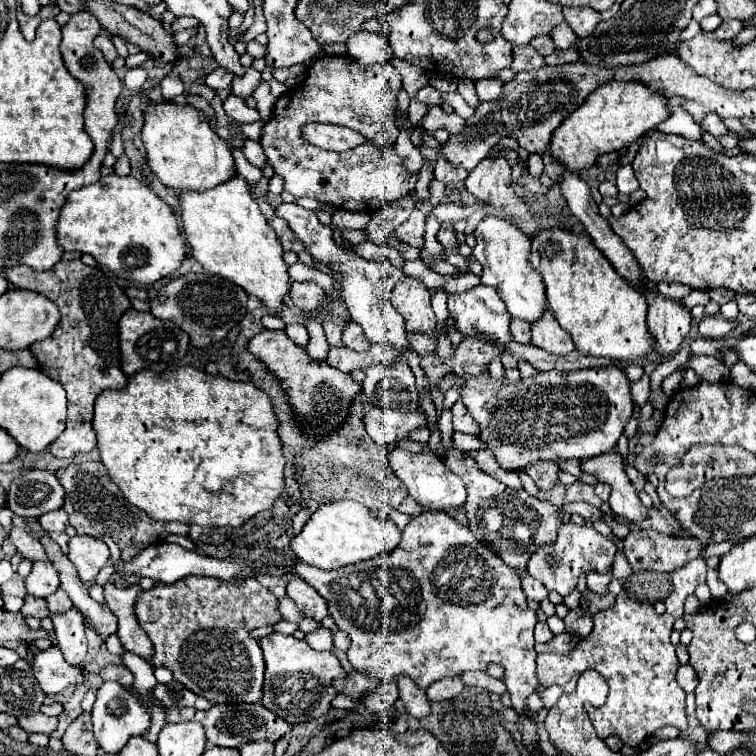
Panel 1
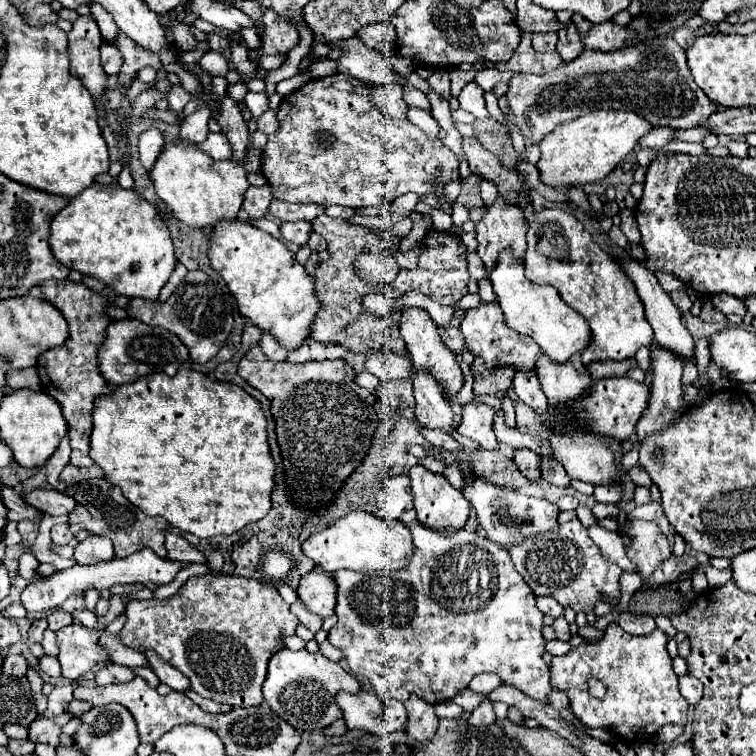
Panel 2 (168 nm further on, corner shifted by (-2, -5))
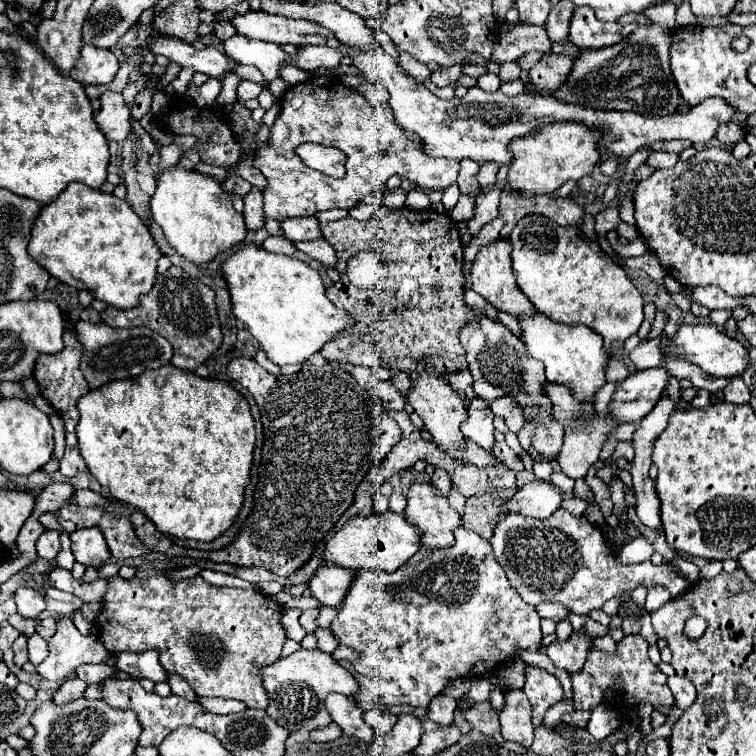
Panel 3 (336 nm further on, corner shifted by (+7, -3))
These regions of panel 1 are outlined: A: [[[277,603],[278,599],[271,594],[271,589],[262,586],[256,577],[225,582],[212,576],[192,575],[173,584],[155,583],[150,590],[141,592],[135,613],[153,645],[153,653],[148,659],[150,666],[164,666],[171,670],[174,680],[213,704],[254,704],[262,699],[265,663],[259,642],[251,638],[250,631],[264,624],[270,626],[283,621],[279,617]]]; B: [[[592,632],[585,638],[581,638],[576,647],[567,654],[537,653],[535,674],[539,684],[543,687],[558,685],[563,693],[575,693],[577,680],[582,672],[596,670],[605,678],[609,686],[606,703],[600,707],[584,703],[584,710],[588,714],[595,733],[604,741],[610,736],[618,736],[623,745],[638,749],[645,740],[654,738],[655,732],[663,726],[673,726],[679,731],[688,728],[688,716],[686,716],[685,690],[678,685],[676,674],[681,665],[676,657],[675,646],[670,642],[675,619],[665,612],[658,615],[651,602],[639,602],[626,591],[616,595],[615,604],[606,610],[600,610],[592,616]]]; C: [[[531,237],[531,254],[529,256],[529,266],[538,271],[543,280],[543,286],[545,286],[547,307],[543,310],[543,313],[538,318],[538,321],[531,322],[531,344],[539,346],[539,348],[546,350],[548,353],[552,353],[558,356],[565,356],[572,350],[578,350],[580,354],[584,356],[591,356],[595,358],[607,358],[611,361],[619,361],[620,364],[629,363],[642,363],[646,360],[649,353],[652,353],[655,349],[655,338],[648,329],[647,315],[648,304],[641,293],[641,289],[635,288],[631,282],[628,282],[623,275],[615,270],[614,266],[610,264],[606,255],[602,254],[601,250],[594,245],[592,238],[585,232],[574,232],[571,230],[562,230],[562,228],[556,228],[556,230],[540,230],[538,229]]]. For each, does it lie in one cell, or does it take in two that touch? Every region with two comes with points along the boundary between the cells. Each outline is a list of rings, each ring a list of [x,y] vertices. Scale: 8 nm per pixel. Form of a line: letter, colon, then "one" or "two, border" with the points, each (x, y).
A: one
B: one
C: two, border (547, 307), (551, 310), (557, 323), (570, 336), (575, 348)

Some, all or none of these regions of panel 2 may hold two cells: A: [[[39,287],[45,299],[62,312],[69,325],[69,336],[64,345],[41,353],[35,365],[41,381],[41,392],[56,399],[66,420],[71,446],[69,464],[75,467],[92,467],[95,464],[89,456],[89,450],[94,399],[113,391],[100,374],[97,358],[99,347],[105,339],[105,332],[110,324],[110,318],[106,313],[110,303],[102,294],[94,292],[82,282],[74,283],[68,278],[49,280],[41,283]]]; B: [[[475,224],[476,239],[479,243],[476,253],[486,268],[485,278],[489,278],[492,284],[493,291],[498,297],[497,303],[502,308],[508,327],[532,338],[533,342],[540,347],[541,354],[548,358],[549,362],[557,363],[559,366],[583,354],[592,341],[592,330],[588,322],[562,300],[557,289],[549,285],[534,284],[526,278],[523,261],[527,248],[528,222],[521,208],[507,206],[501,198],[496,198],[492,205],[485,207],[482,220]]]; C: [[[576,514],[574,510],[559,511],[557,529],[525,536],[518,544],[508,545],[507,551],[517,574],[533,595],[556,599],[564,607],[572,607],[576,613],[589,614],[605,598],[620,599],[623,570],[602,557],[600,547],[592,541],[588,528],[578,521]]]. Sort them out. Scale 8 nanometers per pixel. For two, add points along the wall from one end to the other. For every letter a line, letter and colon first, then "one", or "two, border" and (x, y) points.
A: one
B: two, border (522, 263), (507, 249), (502, 250), (498, 255), (497, 262), (489, 272), (489, 277)
C: one

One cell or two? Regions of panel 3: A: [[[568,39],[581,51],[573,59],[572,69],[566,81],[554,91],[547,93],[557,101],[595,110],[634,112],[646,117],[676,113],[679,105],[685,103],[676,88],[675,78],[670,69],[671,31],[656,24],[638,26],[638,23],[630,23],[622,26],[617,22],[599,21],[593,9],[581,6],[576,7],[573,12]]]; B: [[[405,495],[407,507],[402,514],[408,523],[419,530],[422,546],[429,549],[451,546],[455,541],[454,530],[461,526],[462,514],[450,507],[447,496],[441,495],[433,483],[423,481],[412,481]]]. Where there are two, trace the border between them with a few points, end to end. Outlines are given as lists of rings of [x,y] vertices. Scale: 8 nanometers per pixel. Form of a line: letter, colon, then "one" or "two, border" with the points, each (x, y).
A: two, border (637, 25), (627, 36), (614, 44), (600, 48), (580, 48)
B: one

